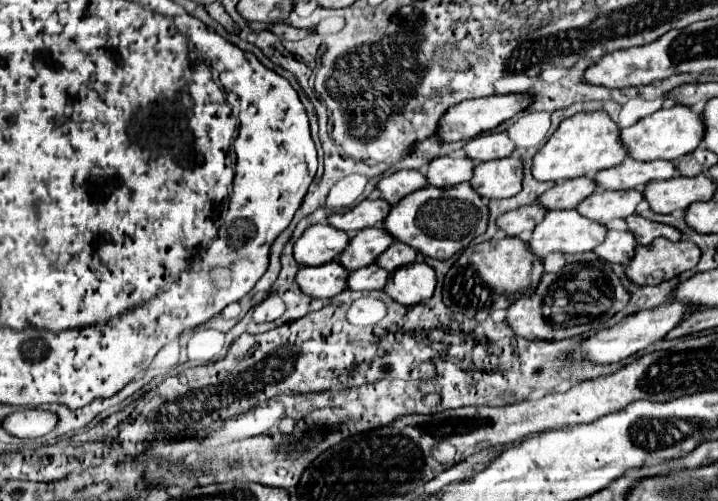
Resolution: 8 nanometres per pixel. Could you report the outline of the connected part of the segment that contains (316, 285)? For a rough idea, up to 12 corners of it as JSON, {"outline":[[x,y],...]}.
{"outline":[[340,263],[302,267],[300,289],[312,297],[334,297],[346,289]]}

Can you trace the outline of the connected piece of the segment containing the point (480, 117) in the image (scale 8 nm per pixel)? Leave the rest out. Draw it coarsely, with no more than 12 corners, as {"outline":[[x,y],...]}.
{"outline":[[528,95],[462,101],[442,115],[440,143],[492,131],[530,105]]}

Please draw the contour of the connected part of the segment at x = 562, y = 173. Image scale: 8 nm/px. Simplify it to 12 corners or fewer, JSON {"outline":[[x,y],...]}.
{"outline":[[604,111],[564,119],[536,153],[540,181],[596,175],[626,157]]}

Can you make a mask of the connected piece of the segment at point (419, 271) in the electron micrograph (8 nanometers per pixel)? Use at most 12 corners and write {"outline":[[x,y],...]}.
{"outline":[[422,261],[390,273],[386,293],[402,305],[434,295],[436,271]]}

